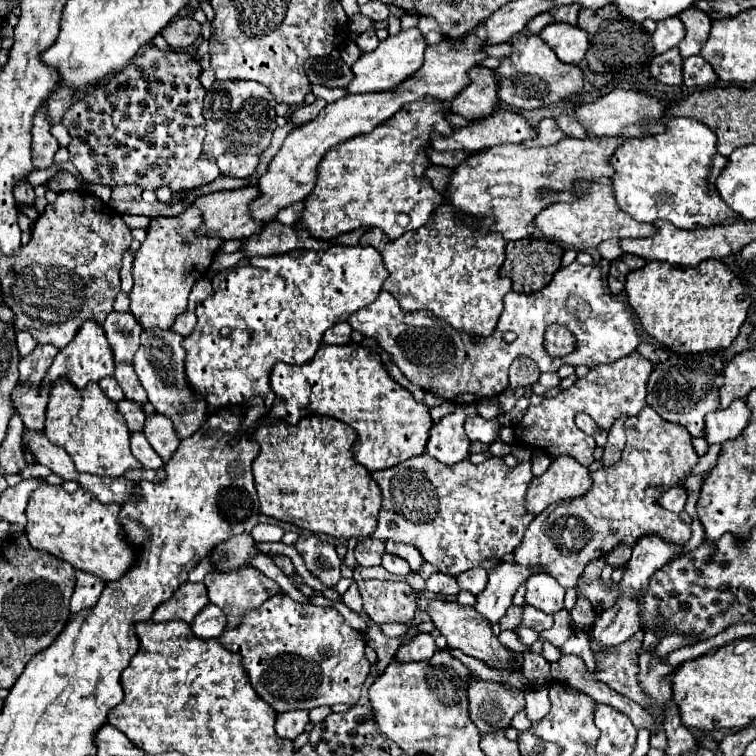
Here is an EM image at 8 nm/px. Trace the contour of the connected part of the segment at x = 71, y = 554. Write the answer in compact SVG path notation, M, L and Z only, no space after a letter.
M54 485L40 487L32 493L32 497L28 501L26 517L28 517L26 537L34 549L48 551L50 555L56 555L58 559L68 561L74 569L92 573L104 581L120 579L124 573L128 573L134 567L134 563L138 559L140 549L132 547L128 543L128 539L124 537L124 527L120 523L120 505L116 505L116 503L102 505L98 499L94 499L84 489L78 489L76 493L66 493L62 487L54 487Z

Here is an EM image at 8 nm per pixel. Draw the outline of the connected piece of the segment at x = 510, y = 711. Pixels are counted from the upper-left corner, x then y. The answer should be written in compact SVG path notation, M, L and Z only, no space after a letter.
M472 677L470 691L470 719L480 733L504 731L512 727L512 717L526 707L524 691L504 683L484 683Z

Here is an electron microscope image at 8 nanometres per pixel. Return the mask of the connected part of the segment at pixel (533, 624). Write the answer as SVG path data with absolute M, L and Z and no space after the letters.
M524 605L524 611L522 611L522 625L524 627L530 627L538 633L546 631L552 627L552 615L546 615L542 613L540 609L532 607L532 605Z

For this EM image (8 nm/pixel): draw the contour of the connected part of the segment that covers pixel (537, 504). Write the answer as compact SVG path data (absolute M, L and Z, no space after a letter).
M558 457L544 475L532 479L526 495L526 507L532 515L538 515L552 503L562 503L584 495L590 485L592 479L586 467L572 457Z

